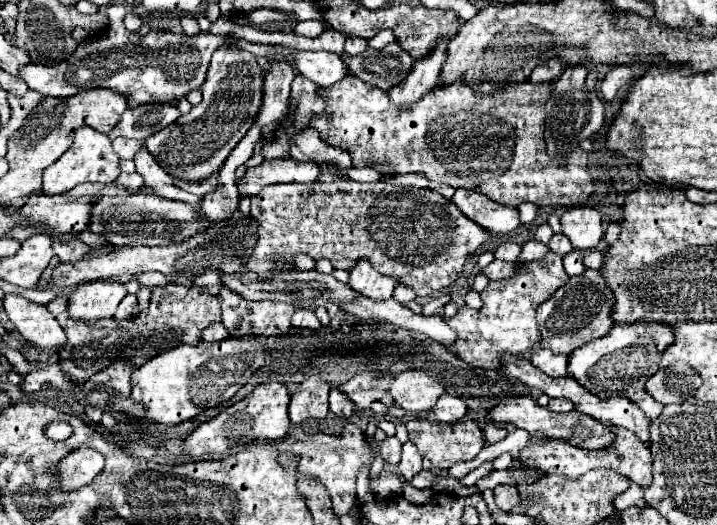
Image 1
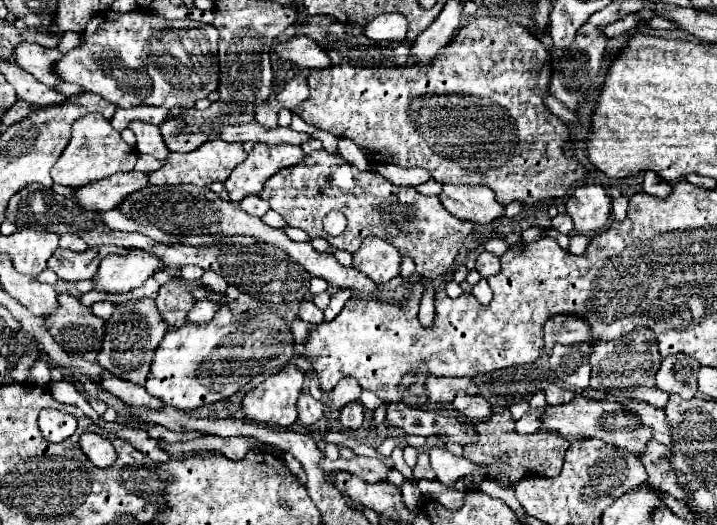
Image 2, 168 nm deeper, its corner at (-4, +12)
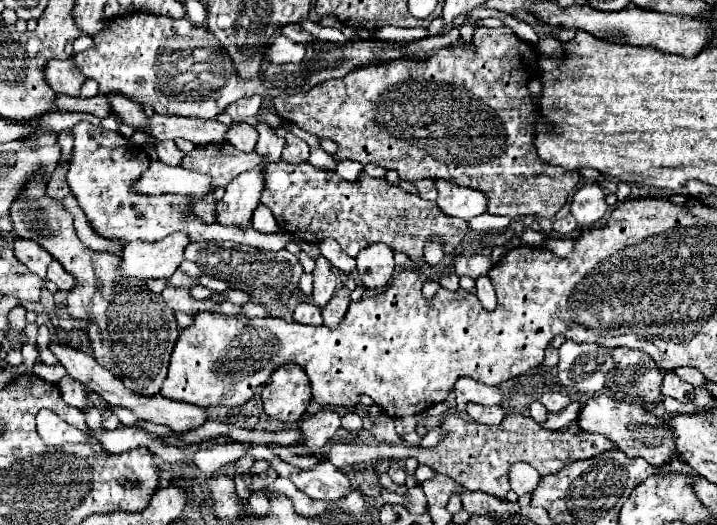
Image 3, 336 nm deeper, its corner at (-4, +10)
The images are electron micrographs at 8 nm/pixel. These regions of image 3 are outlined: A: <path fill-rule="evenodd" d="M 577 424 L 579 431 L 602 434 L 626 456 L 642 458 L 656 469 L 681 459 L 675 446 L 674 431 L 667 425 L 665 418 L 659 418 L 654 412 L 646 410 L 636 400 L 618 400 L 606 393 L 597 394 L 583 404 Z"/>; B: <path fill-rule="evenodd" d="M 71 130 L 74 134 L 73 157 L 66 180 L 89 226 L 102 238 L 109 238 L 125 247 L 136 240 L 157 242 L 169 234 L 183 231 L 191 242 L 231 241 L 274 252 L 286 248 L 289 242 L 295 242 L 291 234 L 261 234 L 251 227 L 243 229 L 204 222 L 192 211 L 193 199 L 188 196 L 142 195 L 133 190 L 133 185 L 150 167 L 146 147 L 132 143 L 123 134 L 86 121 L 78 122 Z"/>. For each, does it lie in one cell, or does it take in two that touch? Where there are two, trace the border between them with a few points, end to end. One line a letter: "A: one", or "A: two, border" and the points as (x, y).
A: one
B: one

